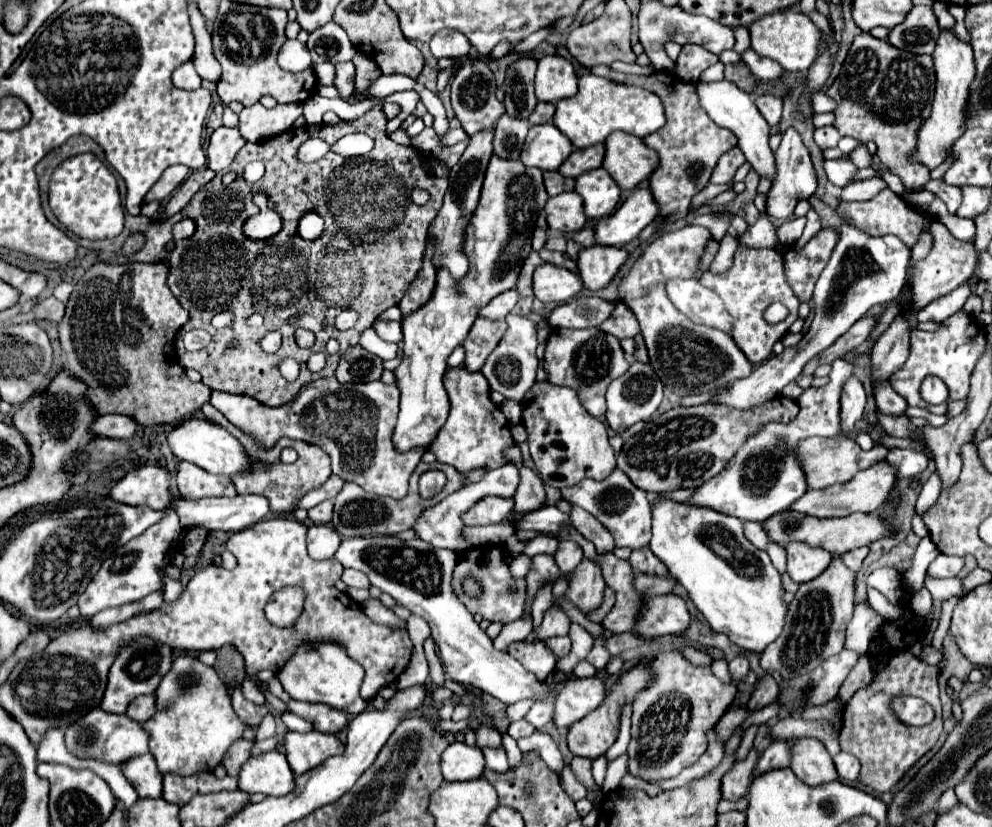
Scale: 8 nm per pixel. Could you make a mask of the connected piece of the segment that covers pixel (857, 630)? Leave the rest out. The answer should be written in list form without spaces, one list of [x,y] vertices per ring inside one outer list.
[[[858,603],[854,607],[854,617],[852,617],[848,631],[846,631],[846,645],[844,647],[866,653],[868,645],[876,639],[882,625],[884,625],[882,615],[878,615],[868,603]]]

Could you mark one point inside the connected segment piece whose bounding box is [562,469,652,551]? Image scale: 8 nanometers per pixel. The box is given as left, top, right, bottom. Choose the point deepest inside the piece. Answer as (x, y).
(615, 502)

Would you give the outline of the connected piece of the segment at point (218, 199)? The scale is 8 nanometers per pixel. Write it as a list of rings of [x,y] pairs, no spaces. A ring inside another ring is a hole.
[[[376,107],[354,121],[320,127],[304,125],[284,131],[284,135],[274,135],[264,143],[246,143],[238,151],[230,169],[216,173],[216,177],[206,183],[194,195],[194,199],[176,217],[170,219],[170,223],[158,223],[142,215],[132,216],[126,213],[126,225],[116,239],[74,239],[82,247],[92,247],[100,251],[100,261],[114,261],[118,259],[118,251],[122,249],[124,241],[134,233],[142,233],[144,245],[132,255],[124,255],[124,259],[142,263],[168,263],[168,285],[180,305],[190,311],[190,323],[186,323],[182,331],[204,329],[212,335],[210,345],[194,353],[182,349],[178,341],[178,363],[184,369],[196,369],[202,375],[202,381],[214,391],[250,395],[264,405],[276,407],[292,401],[304,383],[332,377],[344,351],[358,345],[362,331],[368,329],[382,311],[400,303],[406,289],[422,269],[426,229],[440,211],[446,187],[448,179],[432,177],[432,173],[424,167],[422,151],[408,145],[398,145],[386,135],[386,117],[382,113],[382,107]],[[356,131],[370,135],[376,143],[374,149],[364,157],[344,159],[330,151],[324,159],[312,165],[304,165],[296,159],[298,147],[310,137],[328,135],[328,143],[332,145],[340,137]],[[256,159],[266,165],[266,173],[258,183],[246,183],[240,173],[246,163]],[[226,173],[236,173],[234,183],[228,187],[222,185],[222,177]],[[414,187],[426,189],[430,193],[430,201],[426,205],[418,207],[412,203],[410,193]],[[254,191],[268,193],[268,207],[276,211],[282,219],[282,229],[274,237],[262,241],[254,241],[244,235],[244,223],[258,213],[258,207],[252,203]],[[306,211],[318,211],[324,217],[324,235],[316,241],[304,241],[296,231],[298,219]],[[358,213],[390,213],[390,217],[380,219],[384,223],[390,223],[390,227],[382,223],[372,225],[374,215],[362,215],[362,219],[358,219]],[[184,217],[196,223],[196,233],[190,239],[174,241],[172,223]],[[226,309],[234,313],[234,323],[230,329],[218,331],[210,325],[210,319]],[[344,309],[358,311],[360,319],[352,331],[342,333],[336,331],[332,323],[334,317]],[[252,313],[260,313],[264,317],[264,327],[250,329],[246,325],[246,317]],[[294,315],[298,315],[296,325],[288,325],[288,319]],[[324,321],[328,323],[326,329],[322,327]],[[298,327],[310,329],[316,335],[316,345],[312,349],[300,349],[294,343],[294,331]],[[268,331],[282,333],[282,347],[278,349],[278,353],[274,353],[276,363],[268,363],[272,361],[272,355],[266,355],[258,345]],[[332,337],[340,341],[338,355],[328,356],[326,367],[318,373],[312,373],[306,367],[308,357],[312,353],[324,351],[326,341]],[[232,339],[238,339],[236,349],[226,347]],[[286,351],[288,357],[296,357],[296,361],[300,357],[300,381],[288,383],[280,375],[278,365],[282,359],[286,359]],[[210,357],[218,357],[224,361],[210,363]]]

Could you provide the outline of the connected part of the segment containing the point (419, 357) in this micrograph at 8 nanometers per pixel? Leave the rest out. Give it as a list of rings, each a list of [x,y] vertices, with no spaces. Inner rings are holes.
[[[492,155],[482,185],[480,207],[476,207],[472,227],[468,227],[468,275],[460,283],[452,283],[452,277],[446,271],[438,271],[432,299],[402,321],[404,363],[394,371],[400,389],[400,413],[394,429],[394,445],[398,451],[408,451],[418,445],[428,447],[436,437],[436,431],[444,425],[450,409],[442,385],[442,375],[448,367],[446,359],[468,335],[476,321],[476,311],[516,285],[520,265],[530,253],[532,227],[538,213],[544,209],[546,199],[548,195],[542,185],[540,169],[528,169],[520,160]]]

